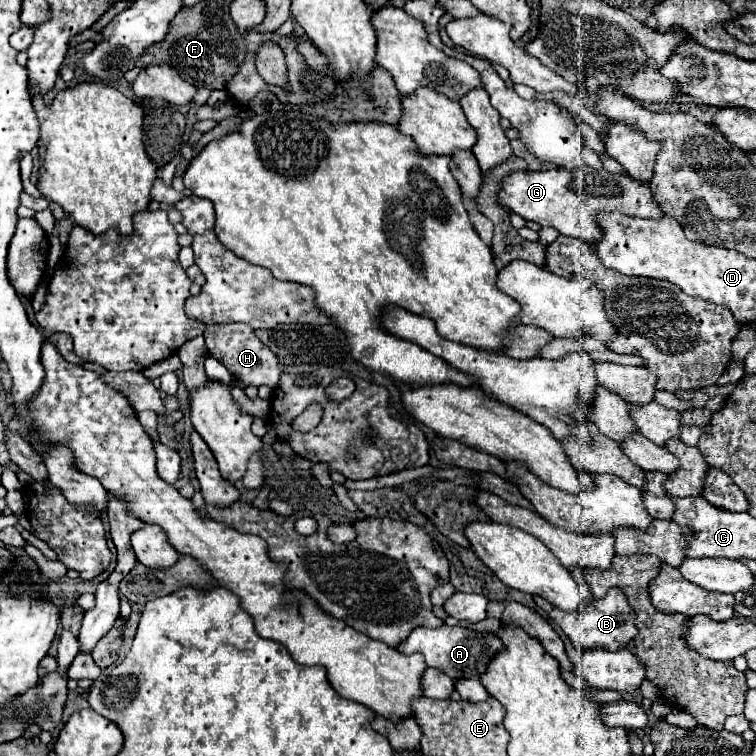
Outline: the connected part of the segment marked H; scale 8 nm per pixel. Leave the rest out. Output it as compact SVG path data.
M225 324L225 326L207 326L205 346L211 358L219 360L243 386L269 386L275 390L279 386L279 378L285 372L285 364L257 338L255 330L247 324Z

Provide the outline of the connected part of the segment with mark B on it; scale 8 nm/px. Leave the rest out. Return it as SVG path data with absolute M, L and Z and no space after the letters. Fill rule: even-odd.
M611 588L609 596L605 596L601 600L593 600L589 606L581 608L579 612L561 612L559 608L549 604L541 596L535 596L535 604L539 608L543 608L549 614L549 618L573 640L573 644L579 652L587 652L593 648L615 652L619 648L625 648L637 636L635 610L629 606L625 594L619 588Z

